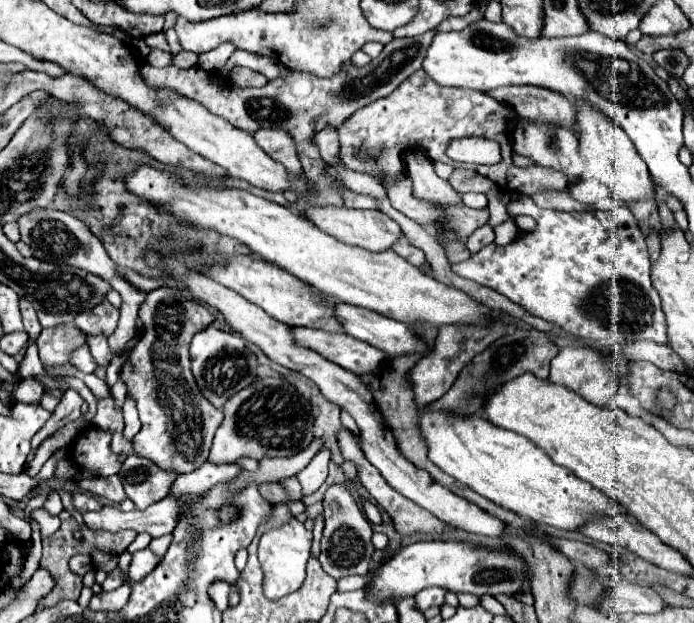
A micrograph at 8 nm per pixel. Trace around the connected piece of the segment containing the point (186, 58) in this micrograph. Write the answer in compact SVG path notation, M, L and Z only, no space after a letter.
M181 51L181 53L177 53L175 59L173 59L173 65L183 67L183 69L187 69L187 67L191 67L191 65L195 65L195 63L197 63L197 55L195 55L195 53L189 53L189 51Z

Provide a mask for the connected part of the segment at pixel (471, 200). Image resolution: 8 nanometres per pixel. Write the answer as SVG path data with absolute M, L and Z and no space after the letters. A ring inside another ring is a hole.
M465 193L463 195L463 203L467 207L473 207L473 209L481 209L481 207L487 207L487 197L483 193Z

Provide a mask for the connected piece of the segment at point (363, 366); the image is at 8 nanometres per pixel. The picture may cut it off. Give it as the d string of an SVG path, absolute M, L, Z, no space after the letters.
M291 327L289 331L299 347L313 349L355 375L375 373L385 361L385 355L379 349L345 333L329 333L311 327Z

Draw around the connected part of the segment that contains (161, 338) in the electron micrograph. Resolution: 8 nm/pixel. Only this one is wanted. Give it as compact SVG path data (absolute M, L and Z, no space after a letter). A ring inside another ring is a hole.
M159 287L149 291L141 309L143 333L121 365L119 377L127 385L127 395L135 399L141 431L133 437L133 451L177 475L199 469L209 455L213 435L223 421L223 411L215 409L197 389L189 367L189 343L195 333L213 323L213 313L191 301L179 287Z

